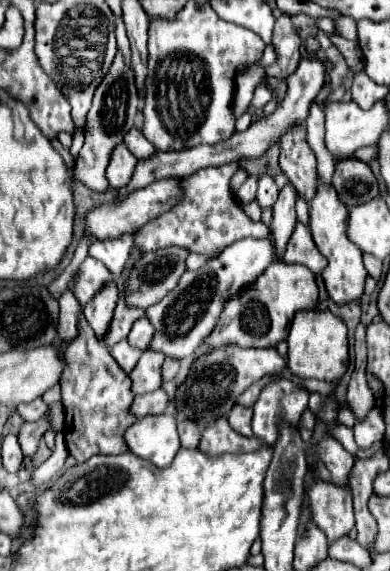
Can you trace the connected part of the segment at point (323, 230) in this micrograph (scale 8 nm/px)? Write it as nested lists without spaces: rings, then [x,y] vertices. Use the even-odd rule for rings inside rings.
[[[318,178],[318,184],[316,184],[314,200],[310,200],[308,206],[310,206],[310,234],[312,234],[312,240],[316,242],[320,254],[328,258],[328,266],[322,272],[328,296],[336,304],[346,304],[346,302],[358,300],[364,292],[364,280],[366,280],[368,272],[362,264],[362,252],[358,250],[358,246],[354,246],[354,242],[350,242],[350,238],[346,238],[348,208],[338,200],[338,194],[336,194],[334,186],[324,184],[320,178]]]

